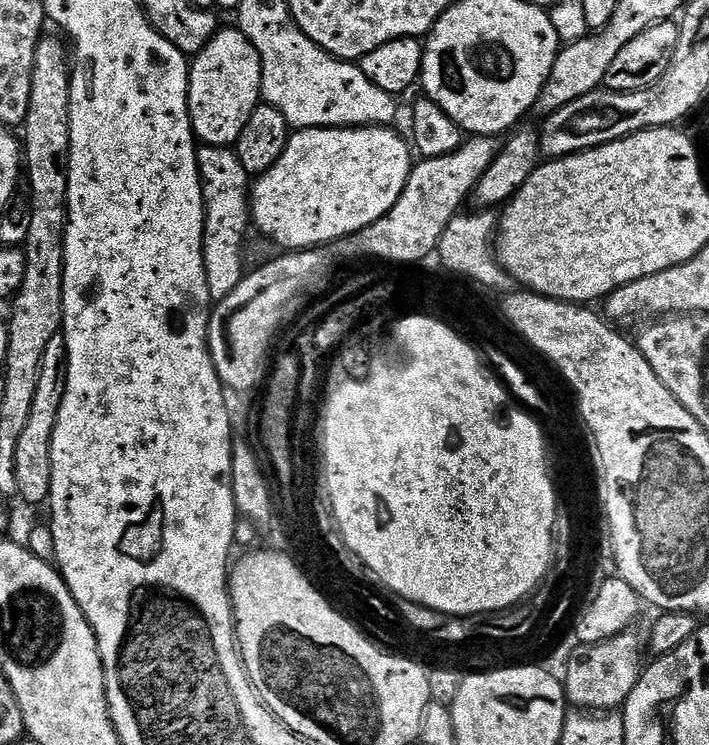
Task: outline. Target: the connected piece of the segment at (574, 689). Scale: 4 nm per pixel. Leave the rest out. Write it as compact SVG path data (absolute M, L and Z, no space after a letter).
M629 630L600 644L579 644L571 650L564 677L565 697L573 707L591 712L610 712L623 707L640 680L640 648L643 639Z

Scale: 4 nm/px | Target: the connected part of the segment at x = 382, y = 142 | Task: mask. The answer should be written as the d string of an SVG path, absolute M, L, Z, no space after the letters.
M357 126L354 128L302 128L293 131L288 137L288 145L282 154L282 158L278 158L275 166L259 177L251 189L250 216L254 221L255 227L257 224L274 243L281 244L281 249L316 250L324 246L320 244L328 244L331 240L337 240L337 242L343 241L355 232L362 231L366 226L378 222L378 218L386 215L394 206L394 202L398 202L398 198L404 192L408 175L412 173L414 167L414 159L412 160L413 153L410 151L409 141L405 137L404 141L398 133L391 132L392 130L388 126Z

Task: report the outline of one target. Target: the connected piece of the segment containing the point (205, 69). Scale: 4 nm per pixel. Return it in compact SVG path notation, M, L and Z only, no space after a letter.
M221 27L212 41L191 57L188 69L188 113L199 143L213 148L235 145L250 114L261 107L262 62L258 50L239 27Z

